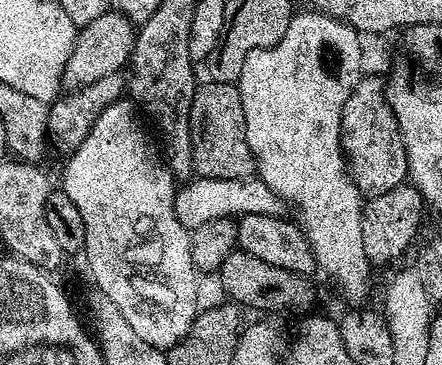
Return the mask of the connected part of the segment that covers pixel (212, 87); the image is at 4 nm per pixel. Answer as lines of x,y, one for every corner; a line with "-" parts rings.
204,80
198,86
193,95
193,103
191,104
191,168
199,177
208,177
209,179
231,179
245,180
250,178
256,172
255,156
247,142
245,135
245,111
241,107
241,95
239,94
238,84
230,85
229,83
217,83
216,81

